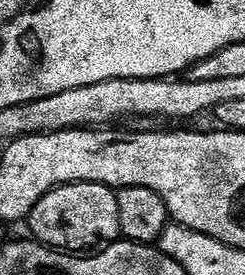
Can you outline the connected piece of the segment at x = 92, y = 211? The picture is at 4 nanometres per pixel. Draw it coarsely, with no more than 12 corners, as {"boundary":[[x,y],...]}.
{"boundary":[[63,184],[33,206],[35,243],[84,254],[121,239],[116,192]]}

